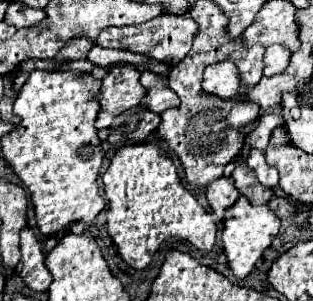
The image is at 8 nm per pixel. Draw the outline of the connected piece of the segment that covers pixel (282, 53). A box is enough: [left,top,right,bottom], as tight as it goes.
[263,45,291,77]

